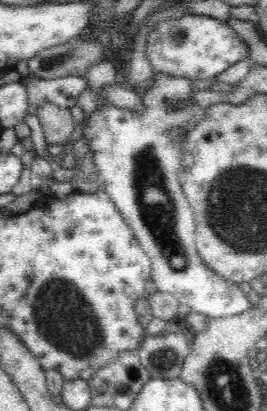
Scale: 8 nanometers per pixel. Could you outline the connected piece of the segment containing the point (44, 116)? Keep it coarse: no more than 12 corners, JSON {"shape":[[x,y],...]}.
{"shape":[[42,102],[36,114],[48,145],[66,143],[77,125],[70,108]]}

